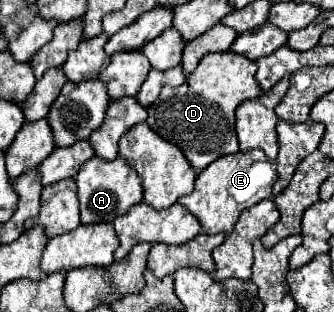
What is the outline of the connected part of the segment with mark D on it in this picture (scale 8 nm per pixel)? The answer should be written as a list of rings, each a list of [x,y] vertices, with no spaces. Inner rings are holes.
[[[232,51],[208,53],[196,71],[188,75],[180,87],[164,87],[158,99],[148,107],[148,127],[162,139],[176,145],[190,161],[192,169],[200,173],[212,161],[238,151],[234,131],[234,109],[246,101],[256,99],[262,91],[256,81],[256,63]]]

